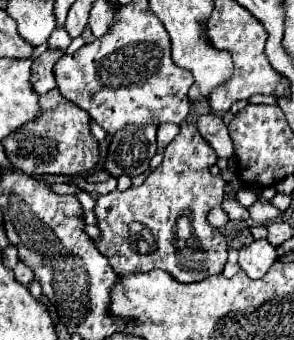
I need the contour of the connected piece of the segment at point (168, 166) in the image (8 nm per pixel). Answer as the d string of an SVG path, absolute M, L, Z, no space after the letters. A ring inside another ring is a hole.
M184 121L180 125L180 133L176 135L176 139L164 147L162 163L148 173L148 177L140 187L130 187L124 193L112 191L96 199L94 213L98 215L98 227L102 231L102 237L96 241L96 247L102 255L108 257L112 269L120 277L146 273L152 269L164 269L176 281L192 283L222 273L226 263L226 249L228 249L226 239L216 227L212 227L206 221L208 211L222 203L222 195L224 195L222 189L226 187L222 173L218 175L210 173L210 167L214 163L216 163L216 153L210 147L210 143L202 139L196 125Z

